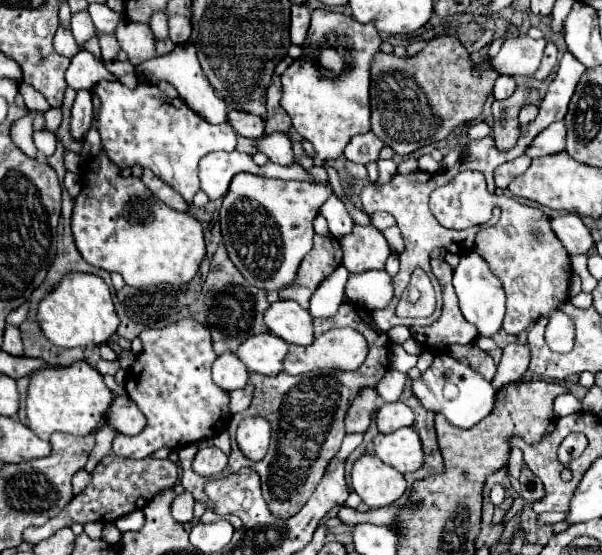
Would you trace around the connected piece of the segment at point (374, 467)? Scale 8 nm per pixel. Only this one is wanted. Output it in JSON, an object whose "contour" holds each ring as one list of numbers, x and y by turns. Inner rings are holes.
{"contour":[[363,455,355,461,351,471,351,485,355,493,371,509,395,503,407,489,407,481,397,469,385,465,375,455]]}

